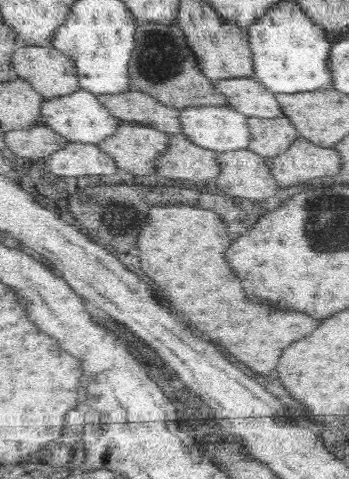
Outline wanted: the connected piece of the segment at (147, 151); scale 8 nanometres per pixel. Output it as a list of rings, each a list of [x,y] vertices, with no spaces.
[[[123,122],[110,138],[101,140],[97,146],[133,174],[147,174],[149,164],[167,152],[169,138],[170,133],[165,130]]]

